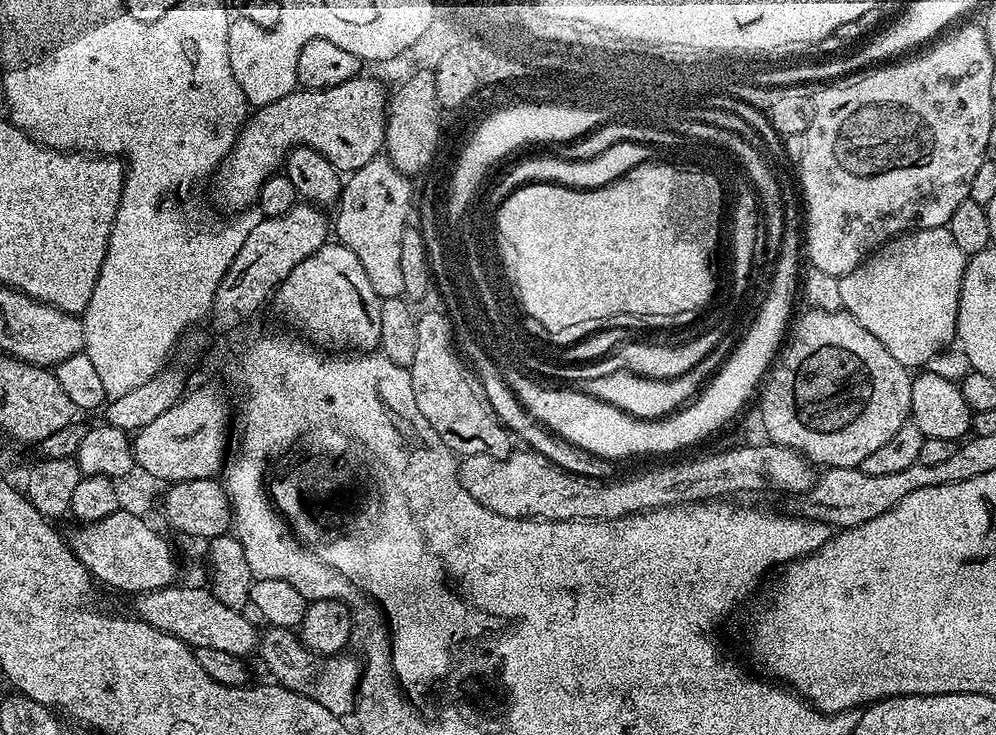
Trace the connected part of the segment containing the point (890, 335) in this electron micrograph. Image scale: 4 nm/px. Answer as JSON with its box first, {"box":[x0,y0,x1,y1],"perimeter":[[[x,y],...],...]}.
{"box":[839,226,969,370],"perimeter":[[[947,226],[909,230],[881,244],[868,259],[850,270],[850,274],[839,277],[840,303],[843,311],[862,322],[862,326],[866,326],[866,330],[870,330],[870,334],[874,334],[874,338],[878,338],[878,342],[882,342],[882,346],[886,346],[886,350],[890,350],[900,364],[909,370],[916,370],[931,365],[928,363],[948,343],[956,340],[962,278],[968,262],[969,257],[959,248],[958,242],[954,242],[954,234],[950,234]]]}

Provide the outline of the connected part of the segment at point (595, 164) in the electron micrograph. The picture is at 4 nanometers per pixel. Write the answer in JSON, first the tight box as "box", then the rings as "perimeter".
{"box":[488,140,647,202],"perimeter":[[[624,140],[620,144],[610,146],[597,157],[589,160],[561,160],[558,155],[551,154],[545,160],[524,160],[516,164],[492,189],[488,196],[493,202],[499,202],[507,198],[511,192],[523,188],[525,184],[560,184],[564,188],[605,188],[618,178],[625,176],[630,170],[634,170],[639,164],[647,164],[644,158],[644,148],[636,148],[636,142]]]}

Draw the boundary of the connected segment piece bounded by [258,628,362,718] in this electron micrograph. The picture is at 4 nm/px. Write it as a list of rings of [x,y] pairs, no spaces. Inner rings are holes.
[[[272,628],[258,640],[258,657],[268,667],[273,681],[294,690],[303,696],[309,696],[314,702],[326,706],[330,714],[344,718],[355,709],[358,689],[362,679],[361,661],[349,654],[335,656],[316,656],[305,648],[295,631],[287,628]]]

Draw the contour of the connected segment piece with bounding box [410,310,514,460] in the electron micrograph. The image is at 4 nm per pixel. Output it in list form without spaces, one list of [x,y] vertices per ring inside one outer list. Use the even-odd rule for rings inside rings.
[[[443,311],[420,312],[416,318],[416,335],[414,362],[410,369],[412,373],[412,397],[422,410],[422,418],[438,430],[438,438],[450,446],[450,450],[455,452],[457,457],[463,458],[474,454],[486,454],[501,460],[514,451],[514,436],[509,431],[507,425],[500,420],[500,416],[491,406],[490,398],[486,396],[486,390],[482,382],[470,367],[468,360],[460,353],[456,345],[456,338],[453,333],[452,322]]]

